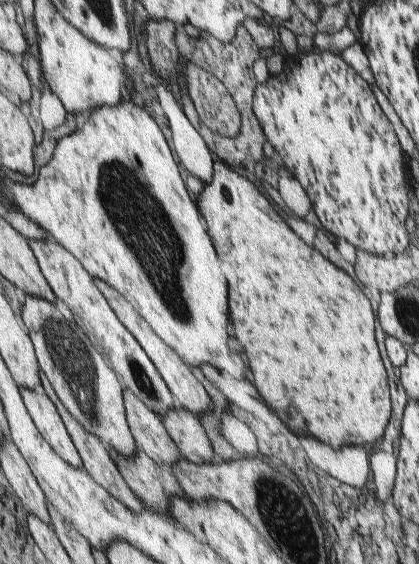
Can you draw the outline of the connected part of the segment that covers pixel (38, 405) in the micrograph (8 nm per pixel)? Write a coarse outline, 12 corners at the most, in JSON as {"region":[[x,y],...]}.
{"region":[[24,387],[28,412],[52,448],[72,466],[83,458],[46,392]]}

